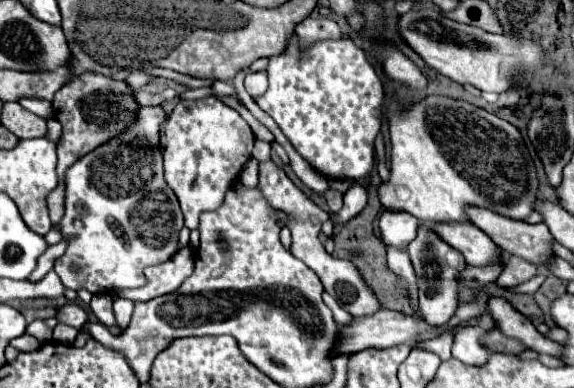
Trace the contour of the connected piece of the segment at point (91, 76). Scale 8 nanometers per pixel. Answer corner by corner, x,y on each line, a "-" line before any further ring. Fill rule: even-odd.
92,71
70,77
70,81
60,91
56,91
52,105
54,105
54,115
62,125
62,137
56,143
58,187
48,195
48,209
50,209
52,223
58,223
60,217
64,215
64,173
68,171
68,165
74,165
80,157
104,145
104,141
118,137
126,127
130,127
136,121
136,111
142,105
136,101
134,93
136,91
126,81
106,77
102,73
92,73
-
90,101
96,101
96,119
92,118

